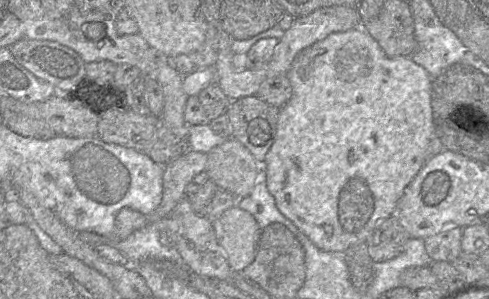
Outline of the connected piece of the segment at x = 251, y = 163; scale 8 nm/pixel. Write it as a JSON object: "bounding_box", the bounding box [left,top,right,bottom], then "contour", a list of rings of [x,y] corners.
{"bounding_box":[205,138,260,199],"contour":[[[233,138],[207,153],[205,171],[209,179],[237,199],[250,195],[259,169],[260,163],[251,152]]]}

